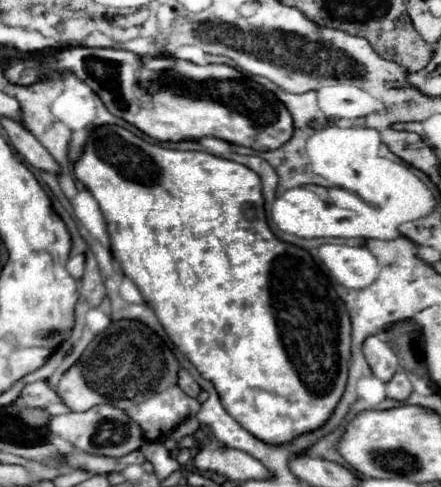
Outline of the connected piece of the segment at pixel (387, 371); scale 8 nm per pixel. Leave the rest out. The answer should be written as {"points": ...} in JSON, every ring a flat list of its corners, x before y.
{"points":[[370,335,366,341,364,341,364,357,366,361,370,363,370,369,372,373,382,379,382,381,390,381,392,375,398,371,400,363,398,363,398,357,396,353,390,349,390,345,386,341,382,341,378,335]]}

